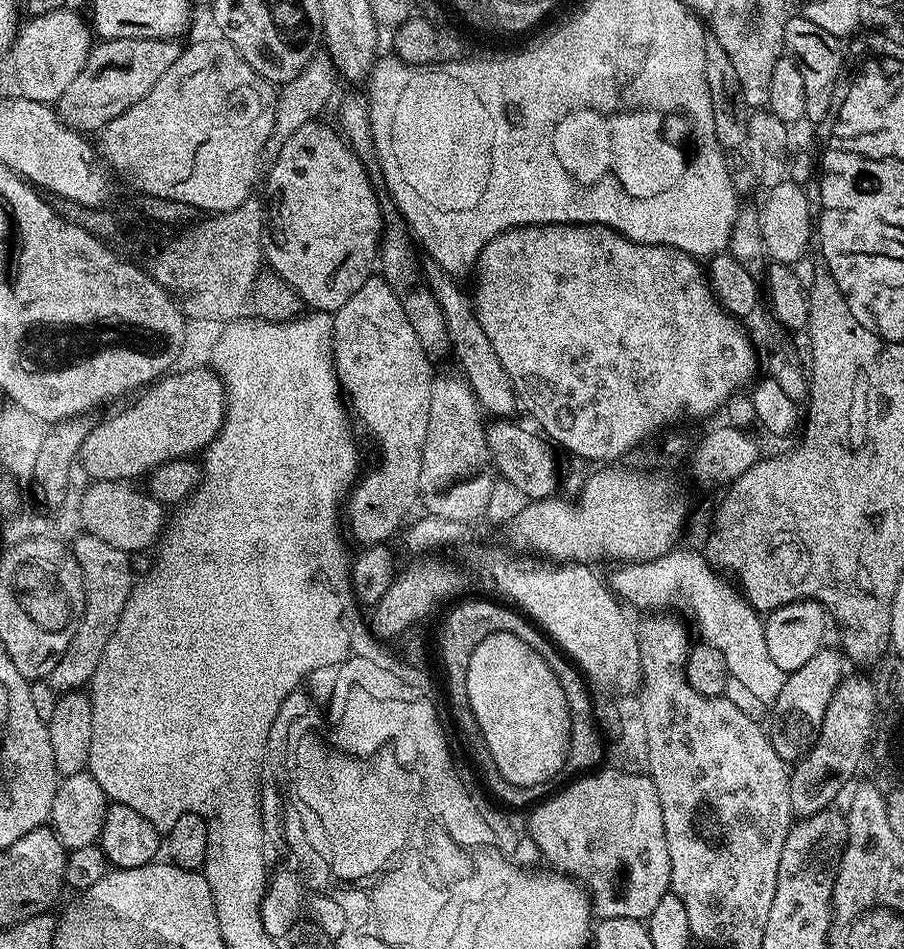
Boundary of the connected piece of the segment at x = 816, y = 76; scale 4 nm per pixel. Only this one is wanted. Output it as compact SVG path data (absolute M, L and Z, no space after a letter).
M789 15L784 31L784 51L787 59L792 60L794 66L802 74L802 83L806 90L804 120L812 123L812 126L820 125L826 118L826 114L830 110L830 102L834 98L834 86L845 67L846 52L844 56L840 44L842 44L841 37L822 30L822 26L814 26L814 22L810 22L807 15Z

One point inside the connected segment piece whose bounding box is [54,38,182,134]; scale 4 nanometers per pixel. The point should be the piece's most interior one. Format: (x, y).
(117, 73)

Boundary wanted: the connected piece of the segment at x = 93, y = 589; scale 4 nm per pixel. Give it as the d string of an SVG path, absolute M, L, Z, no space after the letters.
M80 534L70 544L70 551L84 579L84 613L78 622L78 630L74 630L74 638L70 638L70 646L66 646L62 658L58 658L54 670L50 670L46 678L57 694L79 692L91 681L94 670L98 670L98 662L102 662L102 650L106 650L108 636L114 634L118 618L134 587L129 553L106 546L106 542L87 534Z

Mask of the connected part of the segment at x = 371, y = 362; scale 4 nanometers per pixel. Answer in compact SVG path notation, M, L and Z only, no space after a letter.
M369 278L358 294L335 312L332 334L336 366L351 407L354 412L356 407L358 420L360 415L372 431L384 459L351 493L352 530L361 545L382 544L391 541L400 519L418 496L434 364L423 352L398 298L381 278Z

